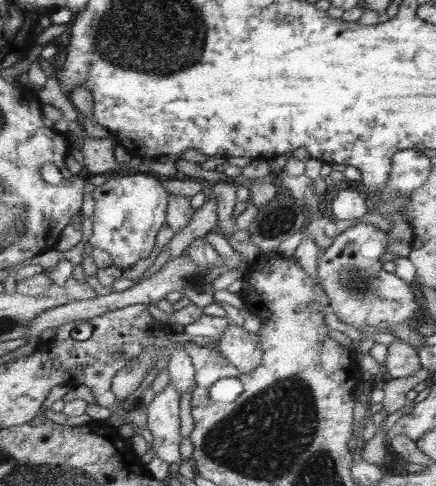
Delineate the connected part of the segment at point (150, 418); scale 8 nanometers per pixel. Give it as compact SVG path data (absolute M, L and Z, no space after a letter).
M169 382L167 387L148 406L147 423L145 427L153 436L153 444L150 448L154 450L158 458L172 464L182 464L180 455L180 407L181 395Z

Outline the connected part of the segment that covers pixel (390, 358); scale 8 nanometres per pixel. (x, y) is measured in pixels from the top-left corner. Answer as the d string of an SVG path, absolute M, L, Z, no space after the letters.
M394 339L387 346L387 357L383 370L387 379L411 377L420 370L418 349L402 339Z

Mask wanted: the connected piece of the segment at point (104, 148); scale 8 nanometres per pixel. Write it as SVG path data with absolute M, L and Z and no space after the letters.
M87 134L82 139L84 142L80 149L84 155L82 166L85 166L86 170L97 175L120 169L119 163L114 158L114 149L118 145L116 140L112 137L91 138Z

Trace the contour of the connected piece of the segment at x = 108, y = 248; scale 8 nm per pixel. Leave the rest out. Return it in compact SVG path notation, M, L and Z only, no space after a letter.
M120 174L111 177L92 191L95 209L90 216L93 222L89 243L112 257L114 267L124 272L138 260L148 258L156 246L156 236L167 220L169 194L155 174Z

